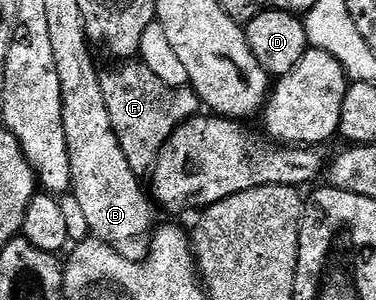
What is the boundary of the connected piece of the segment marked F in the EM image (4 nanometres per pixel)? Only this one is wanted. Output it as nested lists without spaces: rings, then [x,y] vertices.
[[[139,61],[121,62],[109,75],[103,76],[102,82],[110,125],[130,169],[137,173],[151,172],[162,145],[187,119],[196,118],[202,111],[200,98],[191,86],[162,85]]]

